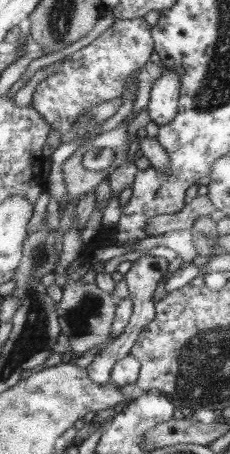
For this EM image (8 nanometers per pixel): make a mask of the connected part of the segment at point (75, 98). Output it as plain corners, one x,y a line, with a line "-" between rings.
145,16
117,19
89,45
64,58
57,72
49,74
38,84
30,105
63,136
73,127
73,121
89,107
120,97
121,92
125,92
129,75
146,65
154,50
152,27

